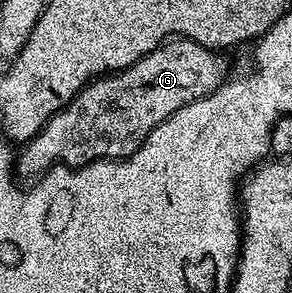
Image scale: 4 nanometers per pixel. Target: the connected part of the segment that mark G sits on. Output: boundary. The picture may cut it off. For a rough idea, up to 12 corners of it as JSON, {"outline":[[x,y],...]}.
{"outline":[[171,37],[93,79],[17,152],[17,174],[127,159],[226,82]]}

